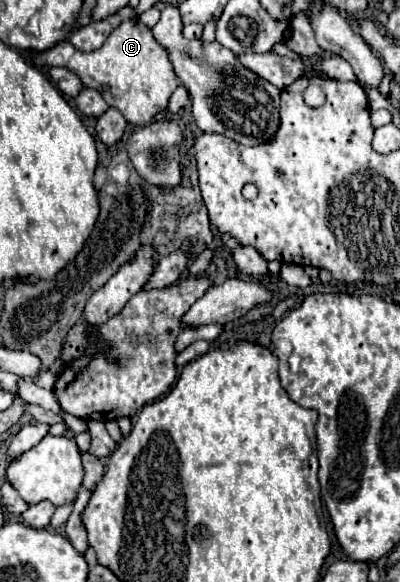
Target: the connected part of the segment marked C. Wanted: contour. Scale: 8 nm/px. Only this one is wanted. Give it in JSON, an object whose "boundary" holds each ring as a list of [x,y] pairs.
{"boundary":[[[138,17],[120,23],[108,35],[104,45],[96,51],[84,53],[72,47],[70,43],[58,43],[58,45],[68,47],[54,47],[52,51],[38,55],[36,61],[42,65],[64,65],[70,71],[74,71],[82,79],[84,87],[100,91],[104,101],[110,107],[116,107],[124,115],[124,119],[138,129],[148,125],[158,111],[166,109],[170,95],[180,85],[178,77],[174,75],[172,63],[168,61],[166,49],[162,49],[154,41],[150,29]]]}

